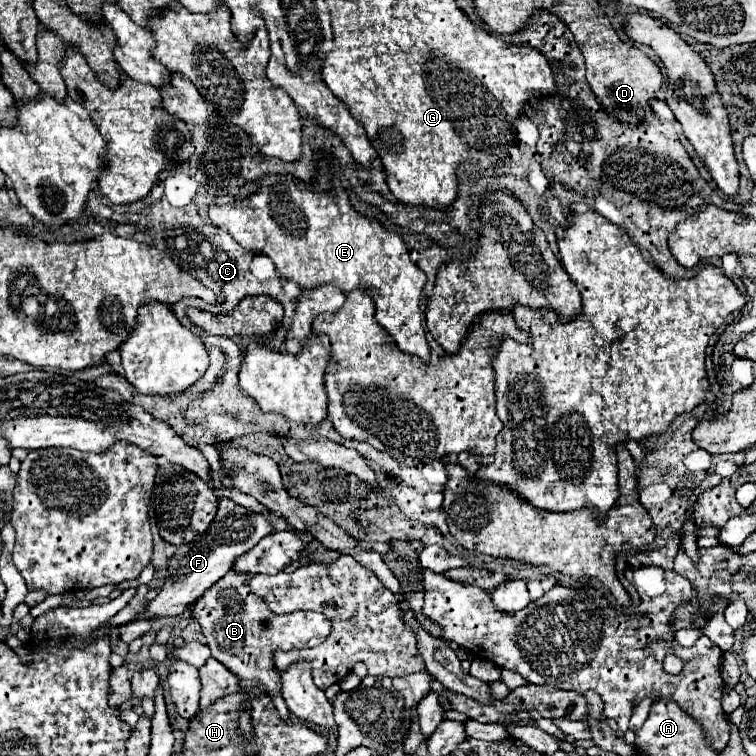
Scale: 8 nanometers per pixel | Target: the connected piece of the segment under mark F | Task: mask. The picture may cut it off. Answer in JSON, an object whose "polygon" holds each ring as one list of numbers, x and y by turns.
{"polygon":[[220,500,216,518,210,524,210,528,200,538,196,538,194,542,178,546,174,556,168,560,168,578,164,580,160,594,148,602,146,612,142,616,130,620,128,624,120,626,120,634,118,634,120,640,130,644,132,640,136,640,136,638,140,638,152,630,150,628,152,618,156,618,156,616,178,616,184,610,188,610,194,604,194,600,202,596,204,590,208,590,212,584,216,584,224,574,228,574,234,568,236,558,250,552,264,536,268,536,272,532,274,532,274,526,268,520,268,516,254,512,250,508,238,506,232,500]]}

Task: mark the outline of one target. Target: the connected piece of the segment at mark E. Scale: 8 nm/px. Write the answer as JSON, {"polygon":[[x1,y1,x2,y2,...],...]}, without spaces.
{"polygon":[[278,182,270,188,258,188,256,194,248,198,238,198,228,206,210,206,210,220,216,226,222,226,230,232,230,236,244,246,246,250,260,250,276,264,276,270,294,280,300,288,314,288,318,284,334,282,342,292,350,292,352,288,364,286,375,289,371,293,376,306,375,319,390,332,396,340,398,348,408,354,416,354,424,362,430,362,430,348,424,332,424,316,420,310,420,298,426,284,426,274,412,264,408,248,402,236,394,230,386,230,378,220,370,220,358,214,350,206,350,198,344,186,338,186,334,192,314,192,308,188,300,188,294,182]]}

